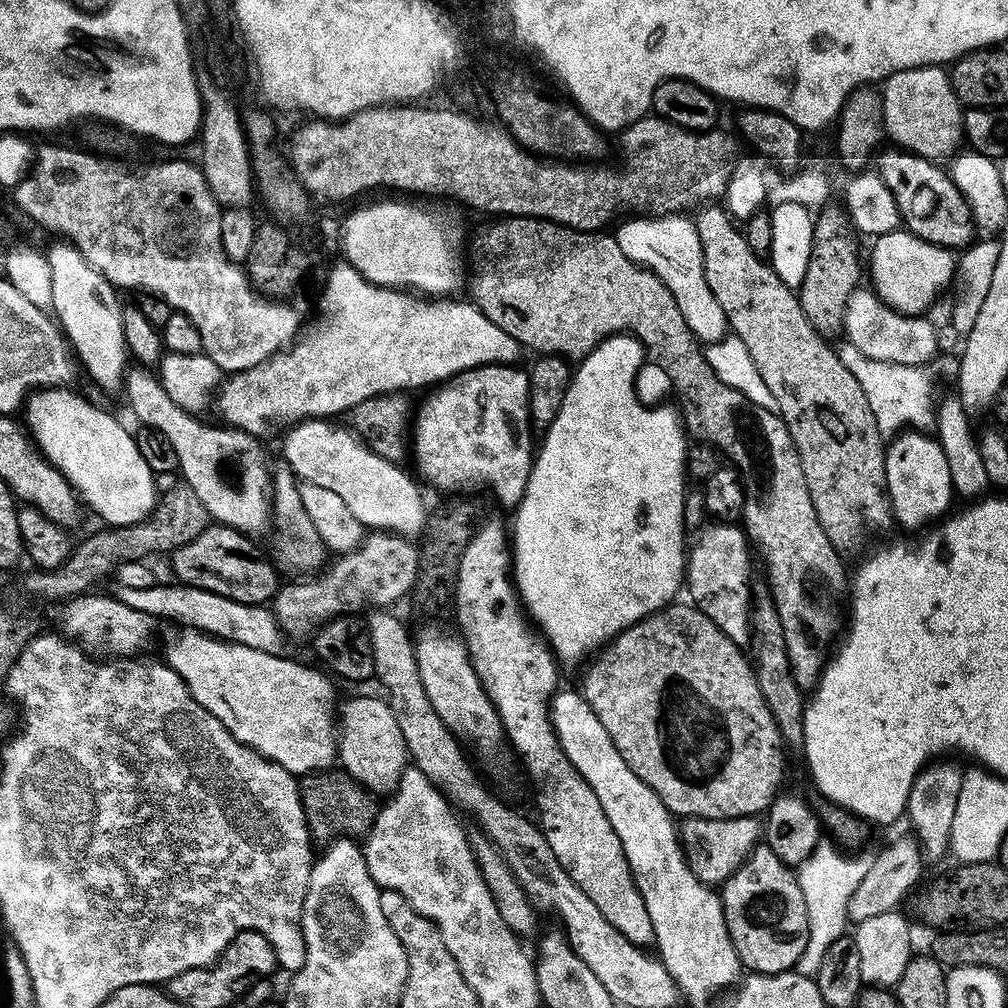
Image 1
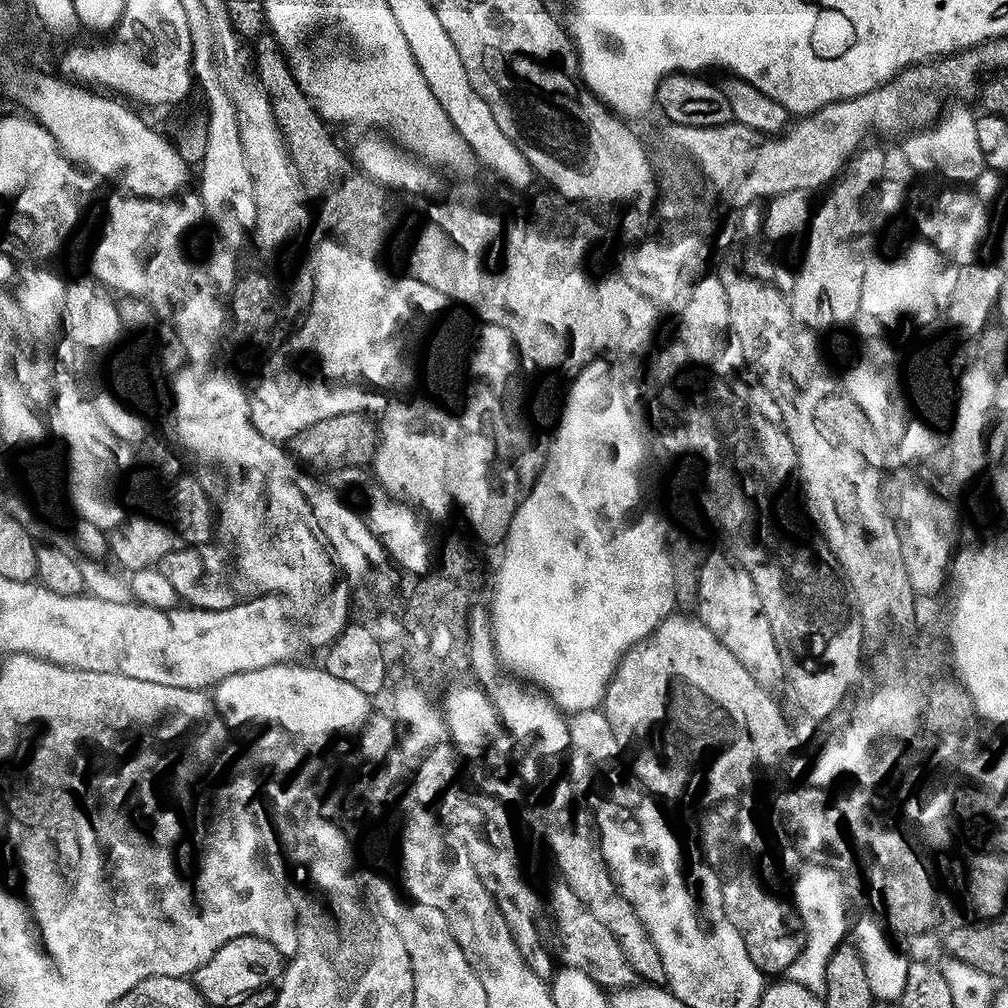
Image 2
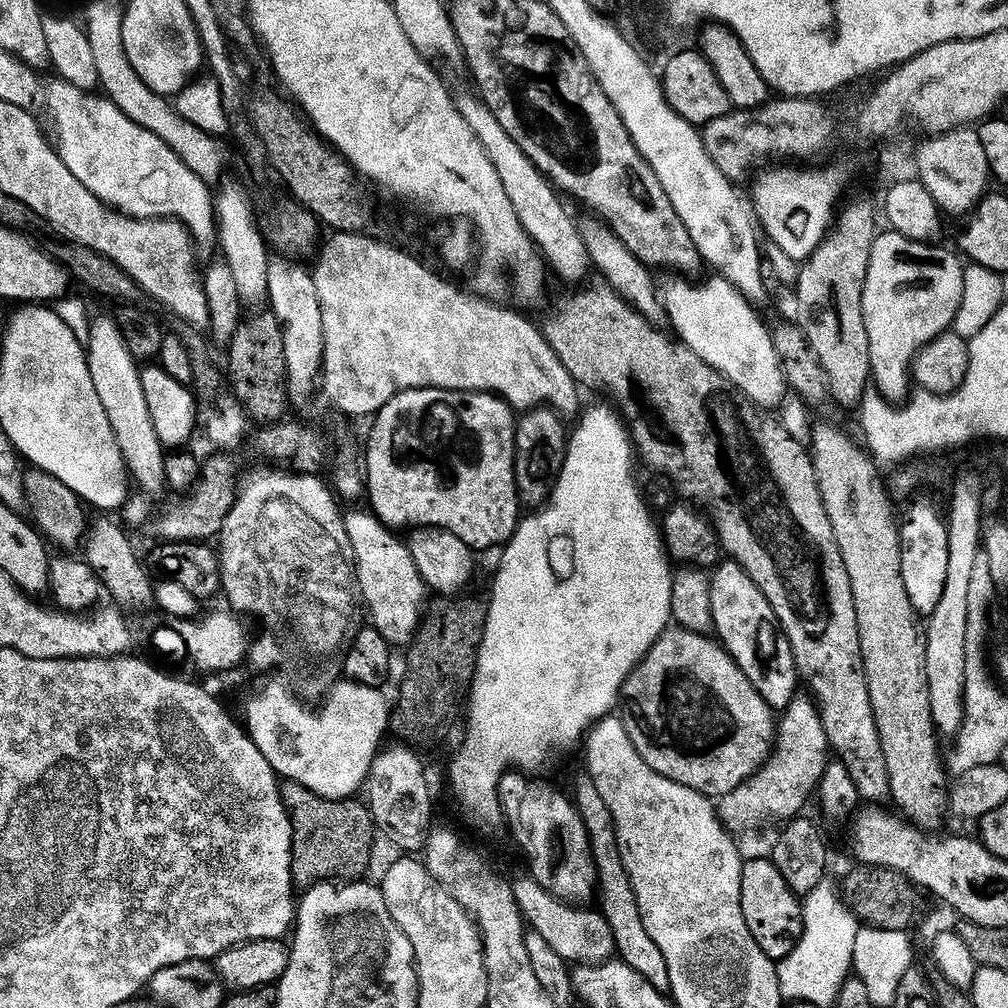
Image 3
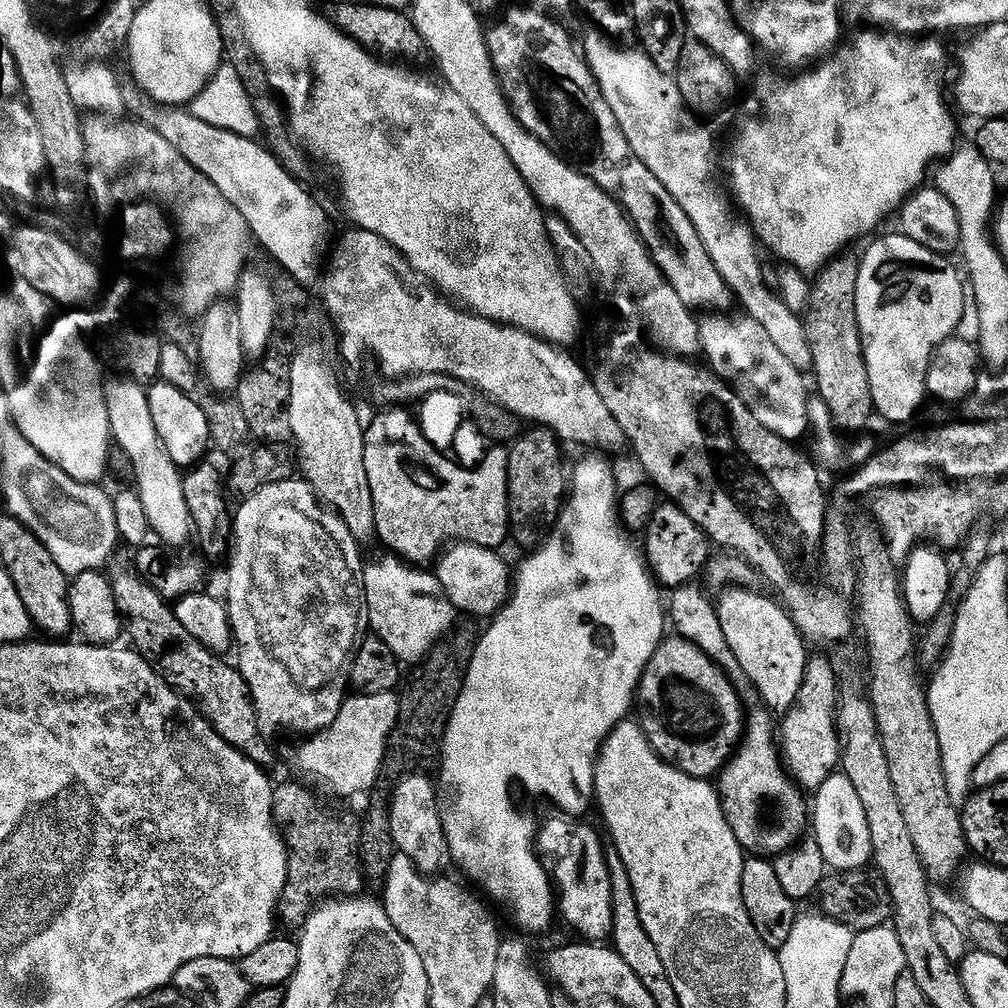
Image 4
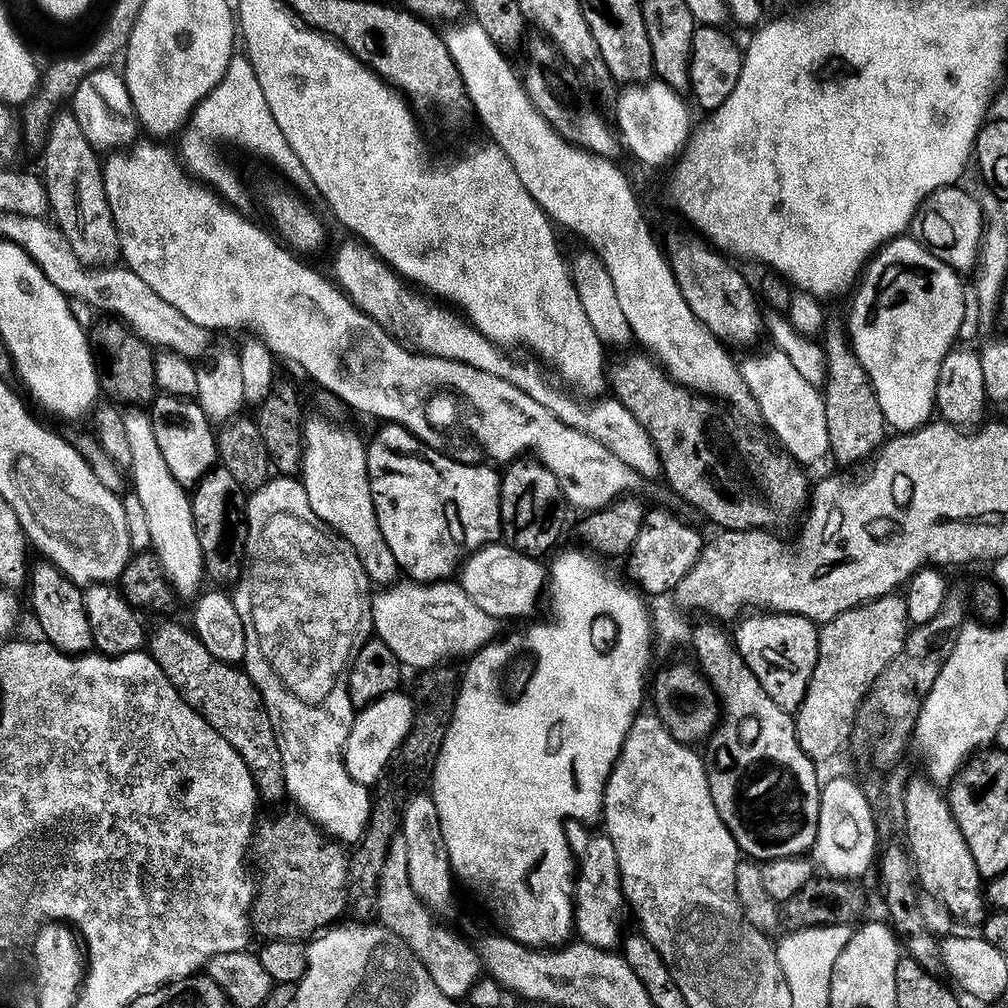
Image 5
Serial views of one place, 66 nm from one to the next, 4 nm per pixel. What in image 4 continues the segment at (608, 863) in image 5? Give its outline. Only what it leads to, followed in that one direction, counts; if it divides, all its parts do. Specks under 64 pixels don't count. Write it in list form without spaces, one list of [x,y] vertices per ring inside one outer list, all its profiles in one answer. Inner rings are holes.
[[[552,810],[537,827],[537,849],[543,854],[556,856],[552,878],[559,915],[590,942],[607,939],[612,931],[610,883],[612,874],[606,862],[599,834],[583,817],[563,810]]]

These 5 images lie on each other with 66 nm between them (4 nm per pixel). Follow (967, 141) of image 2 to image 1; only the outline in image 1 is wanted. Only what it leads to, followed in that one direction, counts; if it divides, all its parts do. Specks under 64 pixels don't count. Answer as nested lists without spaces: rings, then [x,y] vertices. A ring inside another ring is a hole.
[[[941,65],[896,71],[882,84],[885,135],[897,147],[933,162],[957,153],[963,141],[963,105],[953,92],[949,73]]]

